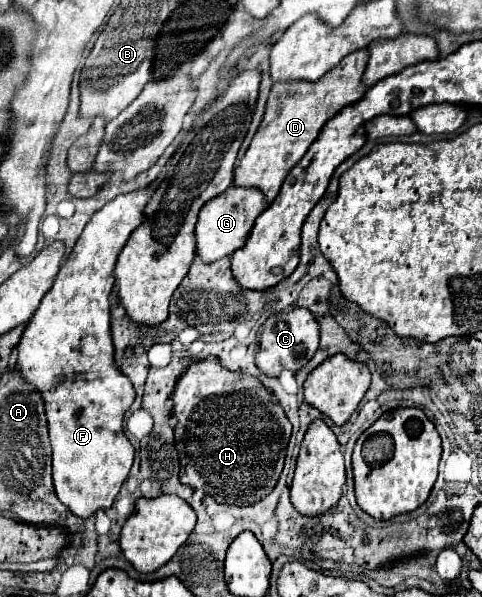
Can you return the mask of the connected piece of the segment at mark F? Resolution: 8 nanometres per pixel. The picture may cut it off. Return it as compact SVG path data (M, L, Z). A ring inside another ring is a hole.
M156 181L136 191L118 195L92 215L72 253L60 267L52 289L44 295L38 311L28 321L16 345L16 369L22 379L26 379L42 395L44 401L52 445L52 477L56 495L78 517L90 517L98 509L110 507L134 461L134 447L124 433L124 415L134 403L134 387L114 365L114 345L110 337L110 293L114 287L112 269L118 253L122 251L128 235L142 223L144 207L154 189Z

